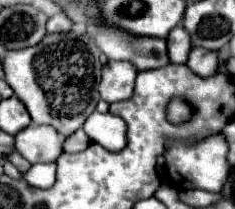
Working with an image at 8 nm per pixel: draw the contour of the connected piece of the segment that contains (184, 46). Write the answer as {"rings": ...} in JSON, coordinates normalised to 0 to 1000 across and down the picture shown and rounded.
{"rings":[[[753,120],[719,177],[711,177],[711,225],[719,225],[719,282],[728,301],[787,301],[813,244],[813,177],[787,148],[779,120]]]}

